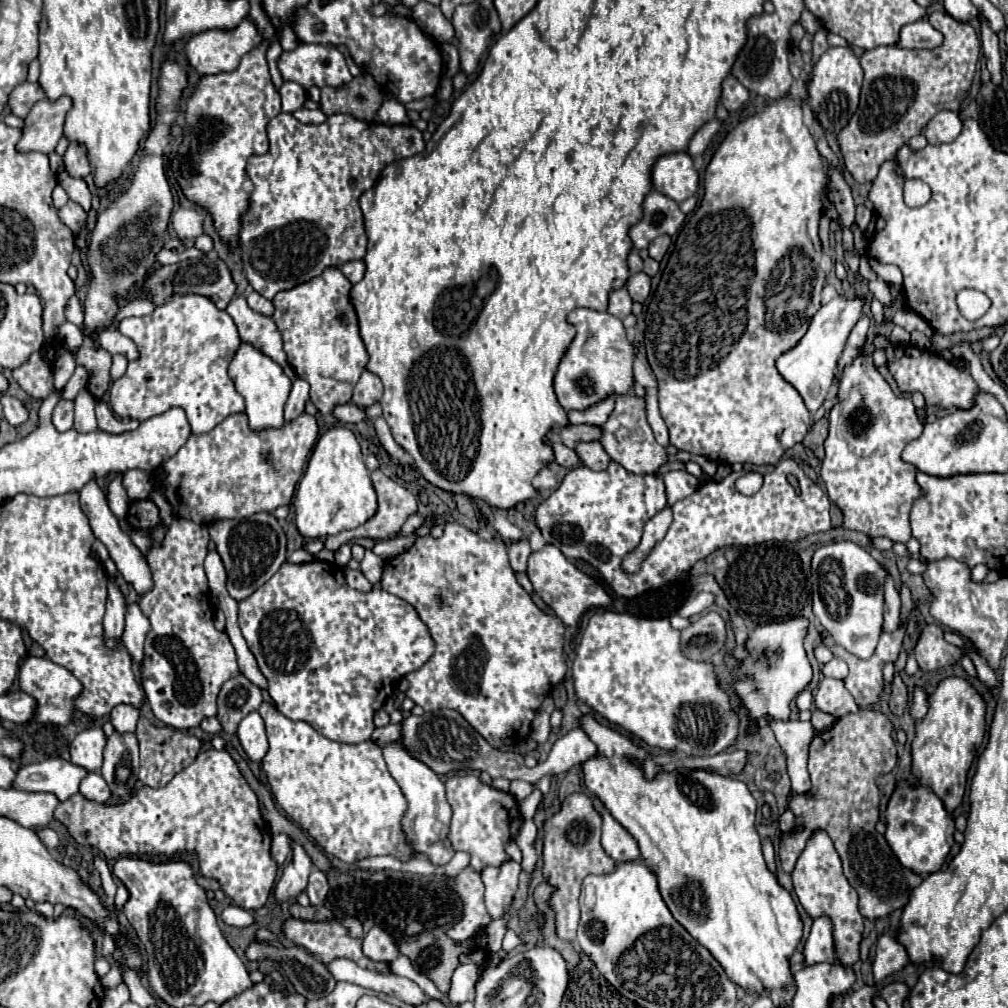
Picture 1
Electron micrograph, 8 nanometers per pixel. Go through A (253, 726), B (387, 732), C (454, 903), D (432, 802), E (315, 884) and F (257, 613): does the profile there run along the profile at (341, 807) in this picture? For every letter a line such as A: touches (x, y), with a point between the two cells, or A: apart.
A: touches (265, 733)
B: touches (376, 742)
C: touches (307, 835)
D: touches (404, 798)
E: apart
F: touches (316, 730)

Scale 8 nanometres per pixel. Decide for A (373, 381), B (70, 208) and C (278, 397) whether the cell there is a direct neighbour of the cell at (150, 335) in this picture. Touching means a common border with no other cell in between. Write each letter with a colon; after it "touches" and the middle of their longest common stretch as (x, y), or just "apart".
A: apart
B: apart
C: touches (232, 379)

